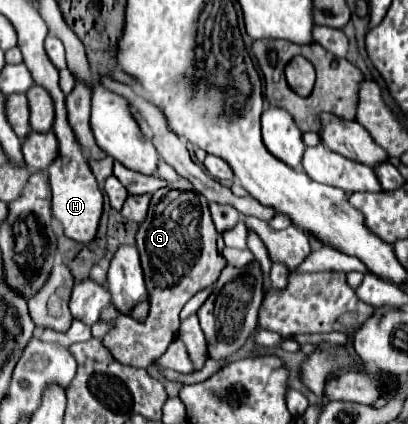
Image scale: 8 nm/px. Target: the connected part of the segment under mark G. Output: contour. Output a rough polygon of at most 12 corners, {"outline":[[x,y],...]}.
{"outline":[[179,178],[153,194],[137,232],[151,292],[145,322],[115,320],[103,344],[149,368],[181,308],[219,262],[207,198]]}

